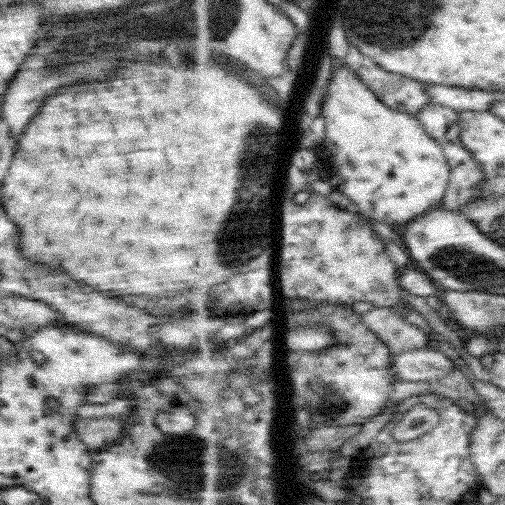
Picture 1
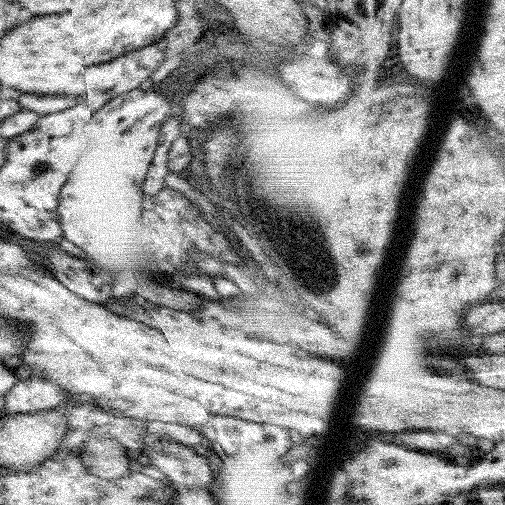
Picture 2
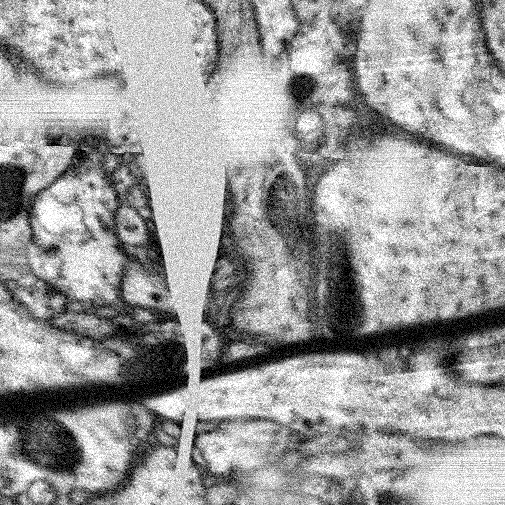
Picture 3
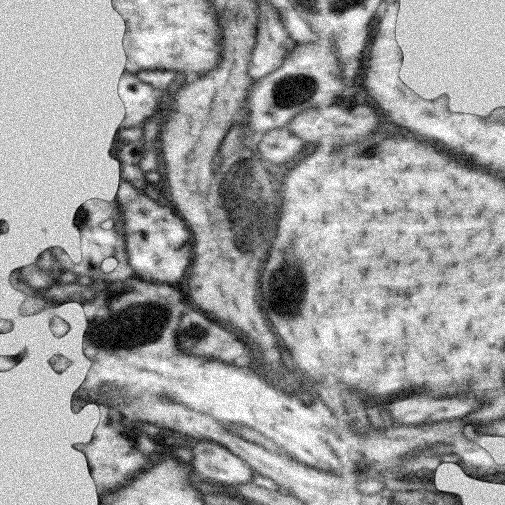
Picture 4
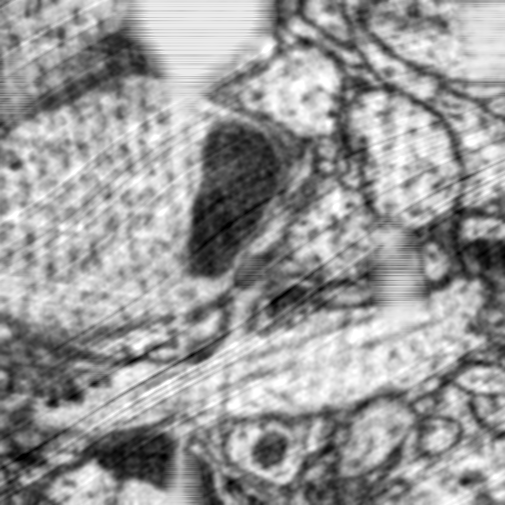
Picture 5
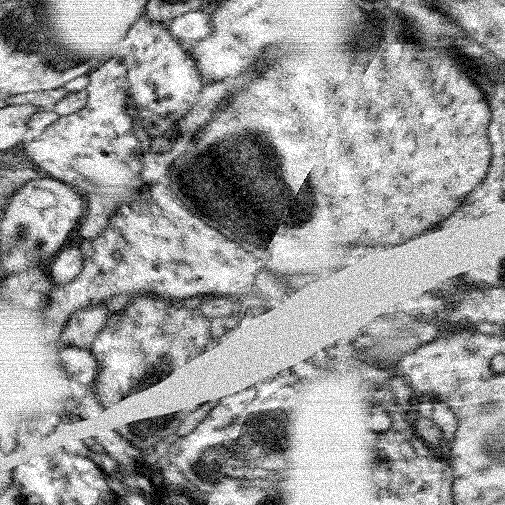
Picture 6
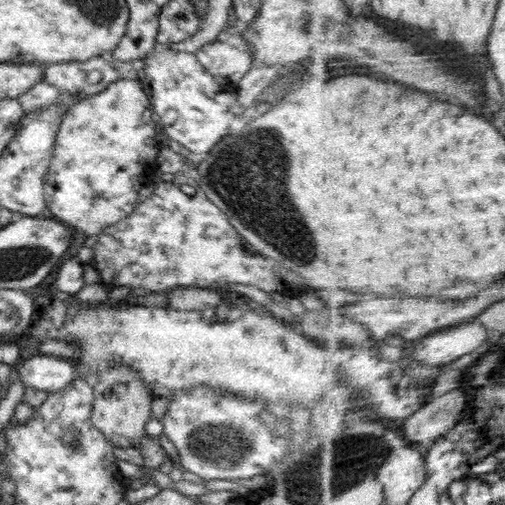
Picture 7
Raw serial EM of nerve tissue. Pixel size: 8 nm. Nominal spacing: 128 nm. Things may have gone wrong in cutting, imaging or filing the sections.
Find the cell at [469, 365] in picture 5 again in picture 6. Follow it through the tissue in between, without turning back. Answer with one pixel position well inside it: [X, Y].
[81, 365]

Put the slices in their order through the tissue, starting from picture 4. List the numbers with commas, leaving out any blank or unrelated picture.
4, 3, 2, 5, 7, 1, 6

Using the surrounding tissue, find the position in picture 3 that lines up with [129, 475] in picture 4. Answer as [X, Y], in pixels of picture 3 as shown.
[138, 475]

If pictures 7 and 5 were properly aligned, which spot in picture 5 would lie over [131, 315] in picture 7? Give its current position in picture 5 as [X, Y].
[378, 316]

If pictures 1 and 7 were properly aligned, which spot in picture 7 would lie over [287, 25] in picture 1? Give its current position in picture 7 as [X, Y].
[236, 30]

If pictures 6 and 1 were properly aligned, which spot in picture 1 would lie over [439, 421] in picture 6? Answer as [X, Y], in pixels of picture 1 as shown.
[103, 416]

